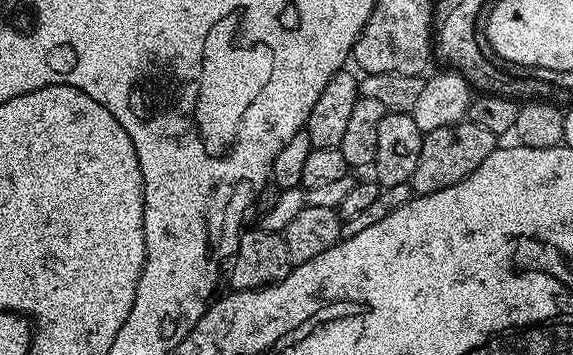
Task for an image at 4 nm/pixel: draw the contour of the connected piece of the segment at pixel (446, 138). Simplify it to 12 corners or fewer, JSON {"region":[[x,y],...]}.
{"region":[[470,119],[424,133],[417,196],[462,182],[498,147]]}

